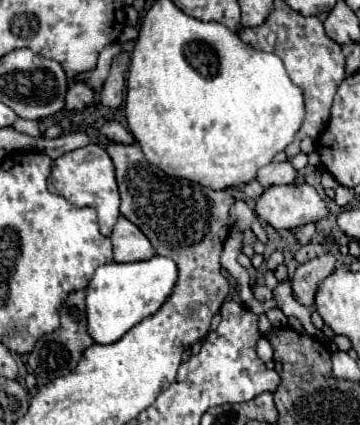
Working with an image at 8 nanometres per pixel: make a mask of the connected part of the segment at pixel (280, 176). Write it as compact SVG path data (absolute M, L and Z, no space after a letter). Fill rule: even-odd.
M289 161L285 163L269 163L257 171L257 181L267 189L273 185L289 185L297 177L297 171L291 167Z

